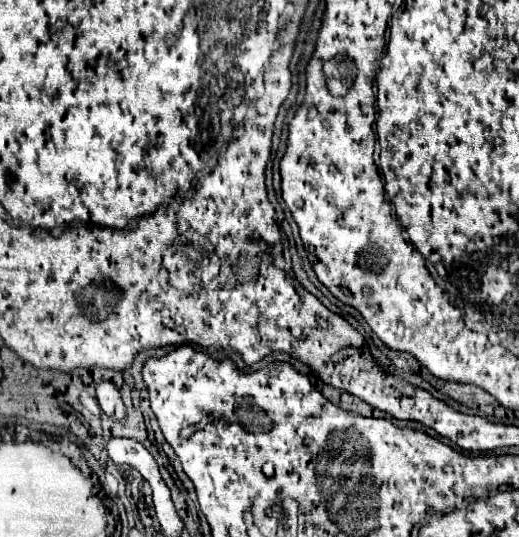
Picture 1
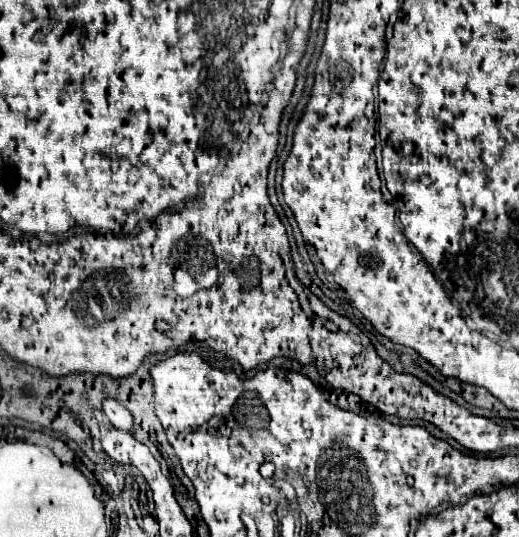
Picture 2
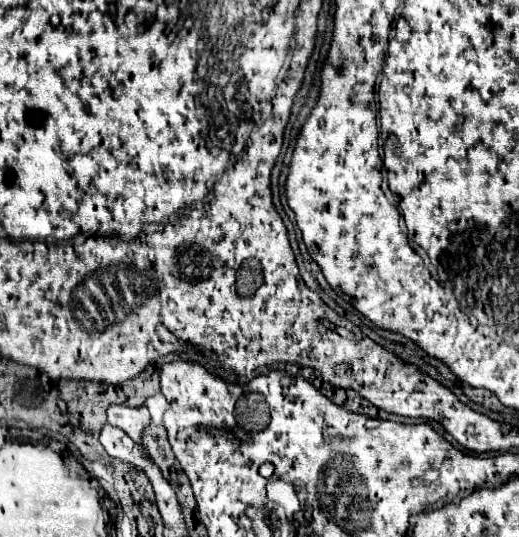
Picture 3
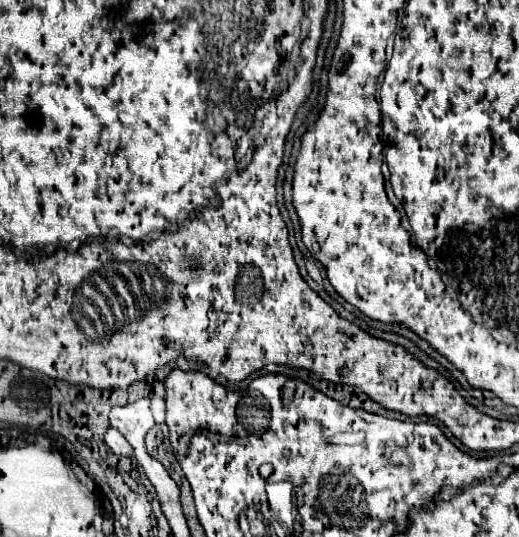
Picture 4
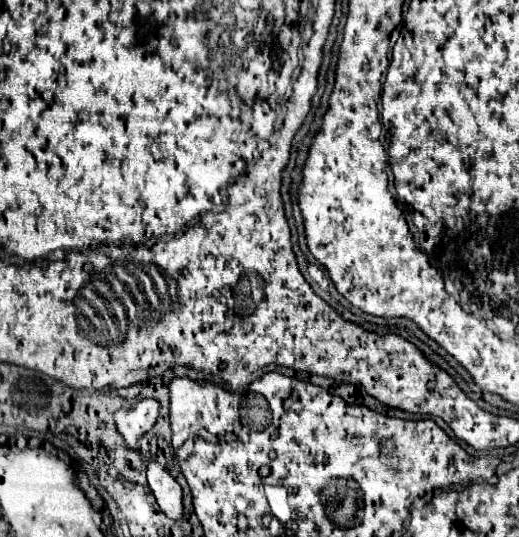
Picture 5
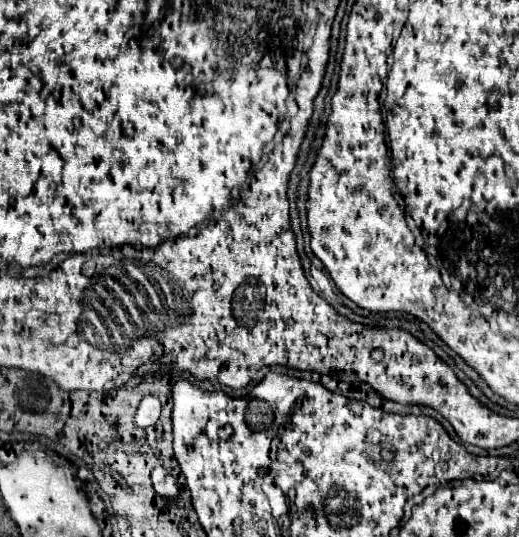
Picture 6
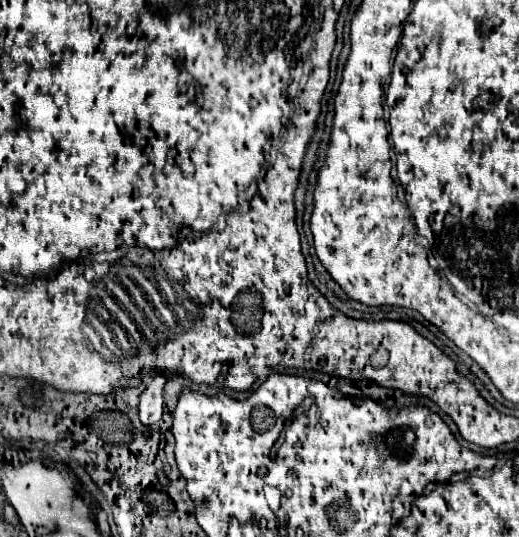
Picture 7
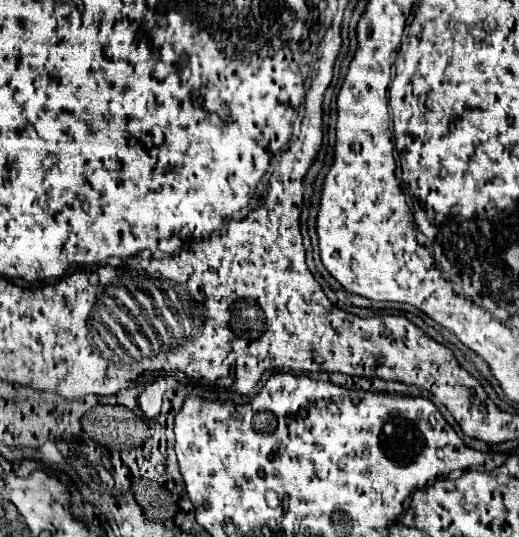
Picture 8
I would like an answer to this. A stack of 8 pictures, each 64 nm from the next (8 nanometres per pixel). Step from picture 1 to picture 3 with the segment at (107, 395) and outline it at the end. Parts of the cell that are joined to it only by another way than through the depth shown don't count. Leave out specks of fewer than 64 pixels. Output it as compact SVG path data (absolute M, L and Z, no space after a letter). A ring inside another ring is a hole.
M112 404L108 408L108 424L122 428L132 440L140 442L140 434L144 430L144 426L150 424L150 412L146 406L128 408L128 406Z

